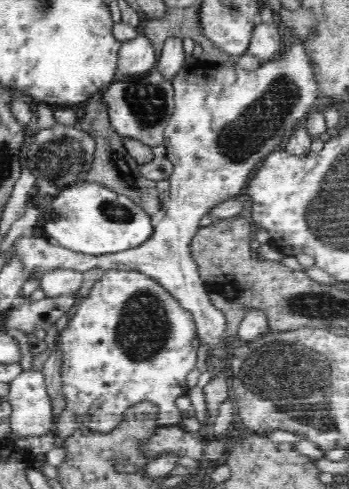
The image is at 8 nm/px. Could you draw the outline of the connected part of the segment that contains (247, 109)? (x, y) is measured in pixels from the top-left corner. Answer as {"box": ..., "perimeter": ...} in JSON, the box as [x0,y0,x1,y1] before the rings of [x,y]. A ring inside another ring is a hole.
{"box":[17,35,318,358],"perimeter":[[[295,35],[291,40],[290,50],[287,50],[285,53],[285,58],[277,60],[277,62],[261,62],[260,66],[255,70],[255,72],[245,72],[245,70],[241,70],[239,66],[235,66],[235,64],[231,64],[230,57],[225,59],[222,63],[211,63],[209,61],[205,61],[203,59],[197,60],[194,64],[188,65],[187,67],[183,66],[182,69],[177,72],[177,76],[173,78],[172,85],[175,90],[175,106],[174,113],[171,116],[171,120],[167,125],[167,128],[164,132],[164,141],[163,146],[165,146],[166,157],[173,163],[173,172],[169,177],[170,181],[170,194],[168,198],[168,204],[165,207],[166,214],[163,219],[157,224],[154,229],[154,234],[150,236],[143,244],[139,245],[135,248],[129,248],[129,250],[122,250],[121,252],[111,252],[109,254],[97,255],[93,256],[92,254],[87,254],[83,252],[75,252],[70,248],[63,248],[62,245],[57,244],[56,240],[51,238],[51,242],[49,242],[49,238],[47,242],[43,240],[43,238],[33,238],[33,233],[31,233],[31,238],[27,238],[27,233],[23,234],[23,238],[17,242],[17,254],[19,254],[19,259],[23,261],[23,267],[25,267],[25,276],[23,278],[27,280],[30,274],[35,273],[38,277],[39,282],[42,282],[42,276],[45,275],[45,272],[51,272],[53,270],[57,270],[58,268],[68,268],[77,270],[79,272],[87,272],[87,270],[91,270],[92,268],[103,268],[105,270],[111,269],[119,269],[119,270],[132,270],[141,272],[144,275],[151,277],[151,279],[155,280],[164,291],[168,292],[168,295],[173,296],[180,306],[191,312],[191,315],[194,319],[194,324],[196,325],[196,334],[203,343],[203,345],[207,346],[207,350],[209,351],[209,357],[213,358],[213,354],[216,348],[219,348],[221,344],[221,339],[224,338],[226,332],[226,317],[225,314],[214,306],[212,301],[210,300],[210,290],[206,287],[201,281],[201,277],[198,271],[198,264],[194,261],[194,257],[191,256],[190,242],[191,239],[194,238],[194,234],[198,231],[199,220],[205,216],[205,214],[209,214],[209,211],[217,204],[221,204],[221,202],[225,202],[229,196],[237,197],[237,194],[247,186],[248,180],[257,172],[259,166],[261,166],[267,155],[270,155],[274,150],[279,149],[279,144],[281,142],[285,142],[287,138],[290,138],[291,132],[293,132],[293,128],[299,124],[299,120],[303,118],[303,116],[307,116],[309,114],[309,110],[313,108],[313,104],[318,103],[318,90],[317,83],[315,80],[315,71],[311,68],[311,63],[308,62],[307,51],[304,50],[302,46],[302,42],[300,40],[296,40]]]}

